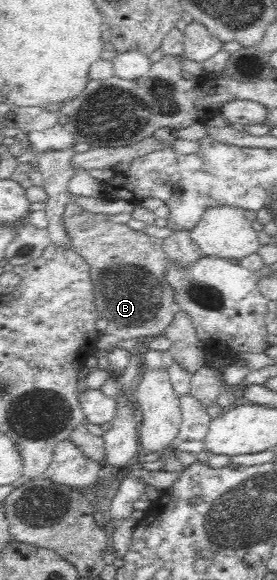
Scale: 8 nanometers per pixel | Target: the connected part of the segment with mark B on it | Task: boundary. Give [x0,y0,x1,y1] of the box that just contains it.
[63,201,176,352]

